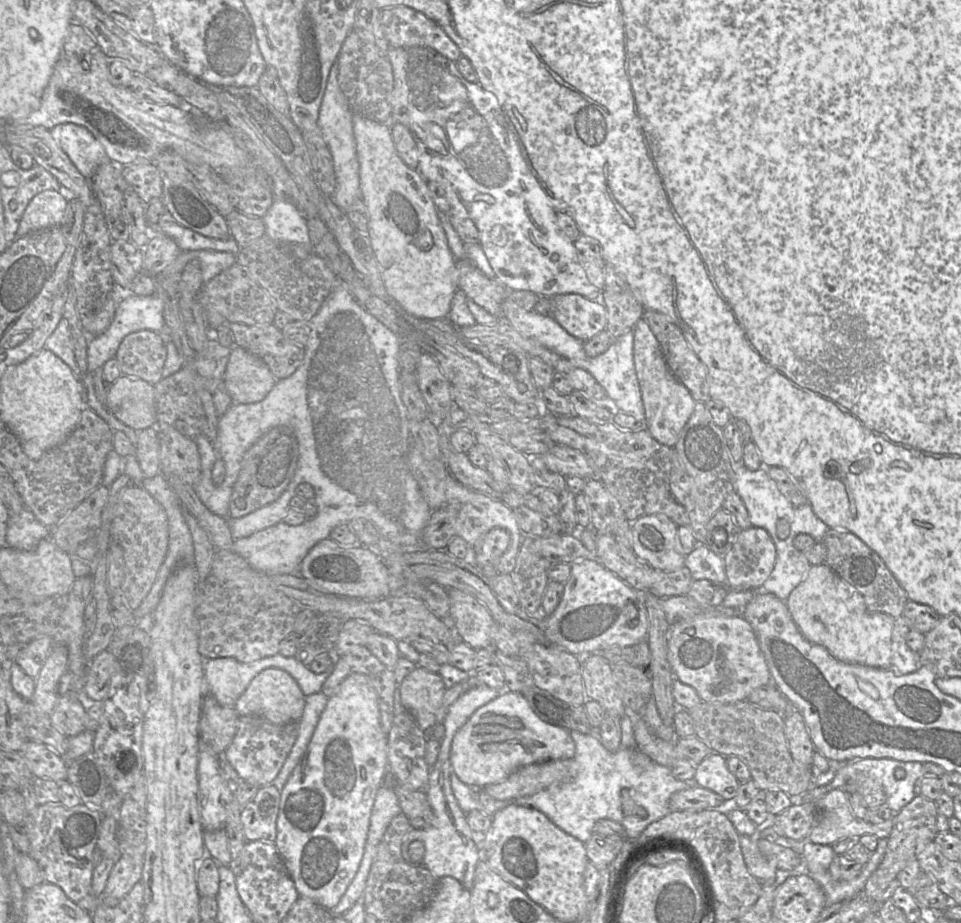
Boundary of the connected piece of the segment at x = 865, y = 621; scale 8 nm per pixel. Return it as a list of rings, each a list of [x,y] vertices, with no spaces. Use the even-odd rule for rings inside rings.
[[[827,564],[811,566],[807,578],[790,593],[785,603],[804,637],[825,647],[837,660],[878,669],[892,668],[894,618],[869,611],[863,596]]]

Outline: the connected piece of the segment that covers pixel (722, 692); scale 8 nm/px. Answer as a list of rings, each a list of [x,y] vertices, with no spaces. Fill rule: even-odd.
[[[704,611],[689,619],[671,624],[668,661],[675,678],[693,687],[704,702],[731,703],[747,700],[753,690],[772,683],[772,676],[755,632],[750,623],[741,615]]]

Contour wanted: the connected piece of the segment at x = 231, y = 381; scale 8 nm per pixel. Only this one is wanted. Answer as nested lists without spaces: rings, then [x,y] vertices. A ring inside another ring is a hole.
[[[233,346],[224,375],[224,384],[233,403],[262,401],[276,384],[269,367],[242,347]]]

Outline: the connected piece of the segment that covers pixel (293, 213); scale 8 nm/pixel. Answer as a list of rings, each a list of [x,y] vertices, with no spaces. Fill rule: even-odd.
[[[275,197],[262,217],[265,235],[279,243],[311,245],[306,219],[288,198]]]

